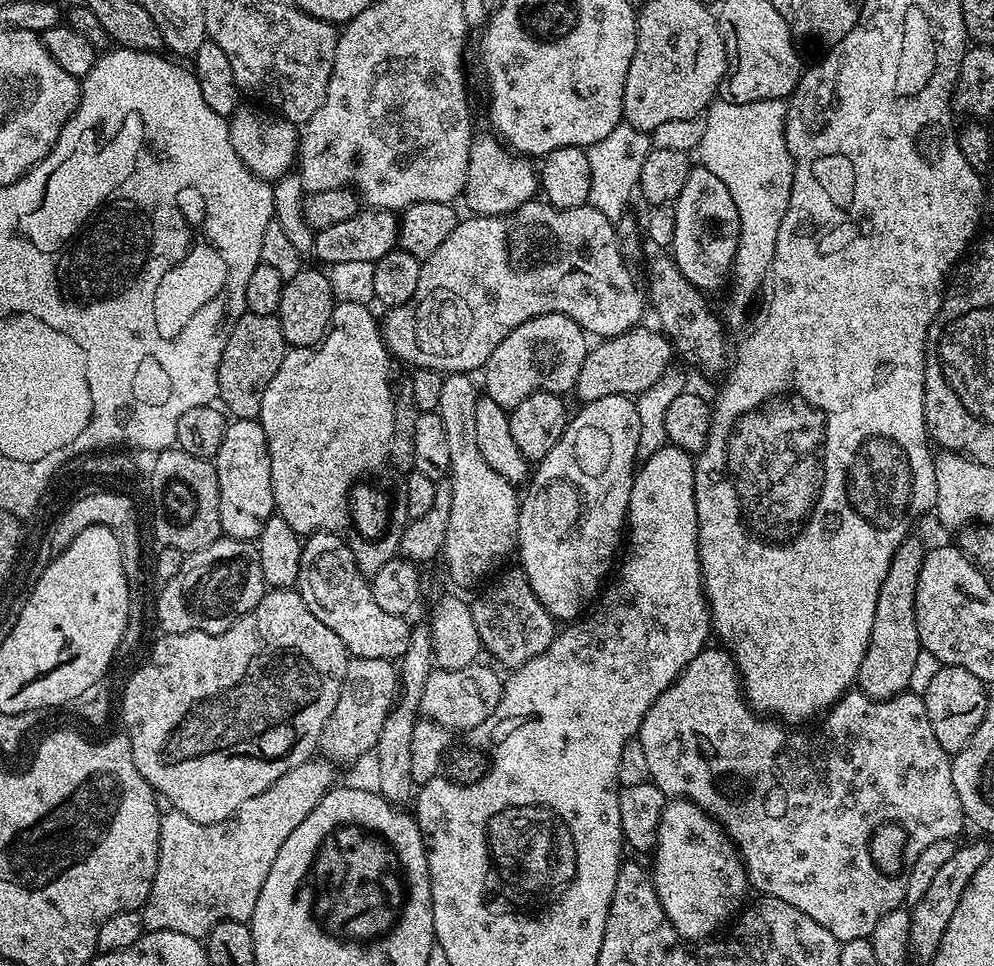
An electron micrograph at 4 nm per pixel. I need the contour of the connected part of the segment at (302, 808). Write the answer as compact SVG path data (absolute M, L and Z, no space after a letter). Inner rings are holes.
M324 758L302 762L302 766L282 774L278 782L262 790L262 794L250 798L250 802L242 802L228 820L217 824L199 824L181 812L165 811L160 817L158 870L142 909L145 929L150 932L174 930L178 934L204 938L214 926L218 926L218 922L251 921L254 906L258 906L258 894L262 894L262 882L266 882L266 874L270 874L270 866L274 866L278 850L282 850L282 842L298 830L302 818L306 818L306 814L310 814L310 810L314 810L314 806L318 806L318 802L322 802L324 795L337 783L335 771L337 769Z

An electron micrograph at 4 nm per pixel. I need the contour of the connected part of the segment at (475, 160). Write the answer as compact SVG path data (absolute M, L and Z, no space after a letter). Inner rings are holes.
M487 135L472 137L470 166L462 200L468 203L467 211L477 216L506 216L526 202L537 199L538 172L531 159L513 152L495 135Z

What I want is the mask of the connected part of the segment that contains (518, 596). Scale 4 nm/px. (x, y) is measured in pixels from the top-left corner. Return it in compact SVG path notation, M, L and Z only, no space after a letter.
M513 570L494 581L470 604L474 626L478 629L481 647L490 652L508 670L520 668L550 646L556 633L556 621L538 601L524 574Z

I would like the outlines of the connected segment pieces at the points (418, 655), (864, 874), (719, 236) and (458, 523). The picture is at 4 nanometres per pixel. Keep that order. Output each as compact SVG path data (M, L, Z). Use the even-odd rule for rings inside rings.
M413 627L410 646L406 654L398 661L398 699L388 712L386 722L382 722L382 734L378 734L378 742L374 749L376 756L375 791L385 796L391 804L404 806L413 799L414 785L410 770L410 742L414 742L414 726L420 712L422 690L426 686L426 678L434 670L432 658L432 633L427 627Z
M705 646L702 651L694 658L690 658L690 662L680 672L678 679L671 684L658 699L650 706L650 710L646 710L646 714L642 718L642 726L638 733L638 744L640 740L640 756L644 759L644 768L648 771L647 779L658 790L662 790L665 797L679 798L681 800L690 800L696 804L703 812L708 813L723 831L728 833L729 840L736 846L736 851L740 853L741 860L744 861L744 869L748 875L749 885L753 889L757 888L760 896L769 896L770 898L778 898L782 902L788 902L790 906L794 906L798 910L802 910L802 914L810 914L810 918L814 918L814 922L818 922L818 926L826 926L830 930L830 934L834 934L834 938L838 941L845 940L867 940L872 935L874 926L878 926L878 918L882 918L886 914L890 914L890 910L901 907L905 903L904 895L906 894L906 882L910 870L914 866L914 862L918 862L918 854L922 854L922 850L926 850L926 846L933 845L934 842L942 842L943 840L956 840L959 832L966 828L966 817L962 810L962 802L958 802L958 790L954 790L954 778L952 777L952 761L950 754L946 750L942 750L942 746L938 746L938 738L934 738L934 730L930 727L930 718L926 718L926 706L923 699L914 692L902 692L900 695L890 698L889 700L872 700L865 692L859 690L849 690L823 713L822 719L819 721L820 728L816 728L812 733L800 732L804 730L793 731L791 727L785 726L783 723L777 722L775 719L769 718L767 715L761 714L752 707L744 698L744 690L740 682L740 674L736 670L736 662L731 653L725 652L723 647Z
M692 166L674 207L676 225L670 252L676 259L678 269L693 288L704 294L711 294L723 284L725 287L732 274L732 263L736 260L740 233L738 210L734 206L734 198L730 198L730 190L726 190L726 185L716 175L710 174L710 170Z
M447 373L437 408L445 424L450 451L448 485L452 492L442 560L446 562L451 580L460 586L478 583L494 571L509 553L513 553L520 513L520 496L515 485L491 469L478 450L475 411L480 392L472 379L467 373Z

